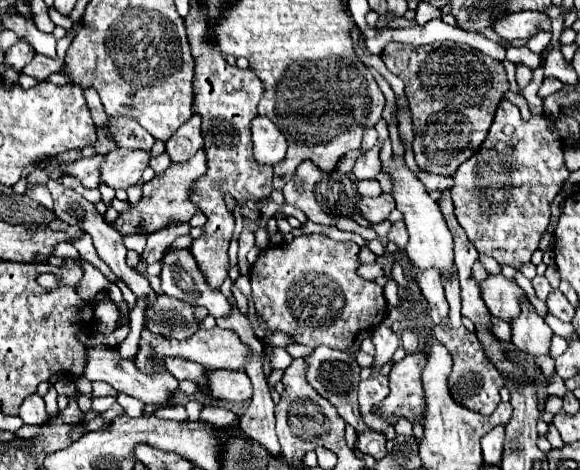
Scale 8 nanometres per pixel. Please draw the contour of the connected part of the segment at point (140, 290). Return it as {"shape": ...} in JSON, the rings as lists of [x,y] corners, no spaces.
{"shape":[[[50,179],[46,185],[48,185],[48,189],[52,193],[52,199],[54,199],[54,213],[62,221],[66,221],[68,225],[76,225],[82,231],[86,231],[92,237],[92,241],[94,241],[94,249],[96,249],[98,257],[116,273],[118,279],[124,279],[126,281],[126,285],[132,289],[132,293],[136,297],[146,297],[148,299],[148,305],[152,305],[152,301],[156,301],[156,291],[150,287],[150,283],[148,283],[148,279],[144,275],[140,275],[136,269],[132,269],[132,267],[126,265],[126,253],[128,253],[128,249],[124,247],[120,233],[116,233],[116,229],[112,229],[104,221],[104,217],[96,211],[96,207],[92,203],[88,203],[80,193],[64,187],[60,181],[54,181],[54,179]]]}

